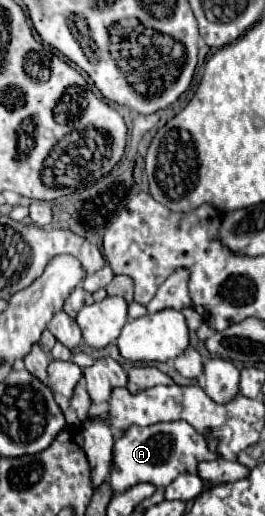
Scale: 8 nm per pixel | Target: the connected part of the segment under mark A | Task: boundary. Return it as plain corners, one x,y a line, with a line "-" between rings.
185,421
131,427
123,437
115,439
109,485
115,493
123,493
141,481
153,483
155,487
167,487
167,483
171,483
177,475
197,473
197,465
211,459
219,459
219,453
209,451
205,437

